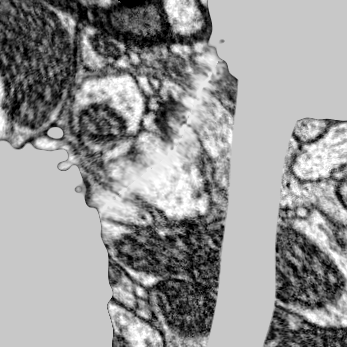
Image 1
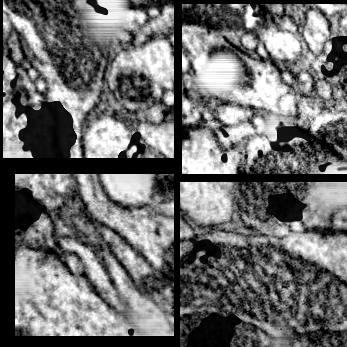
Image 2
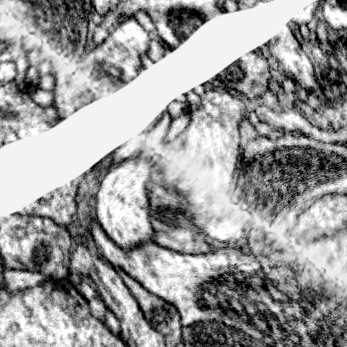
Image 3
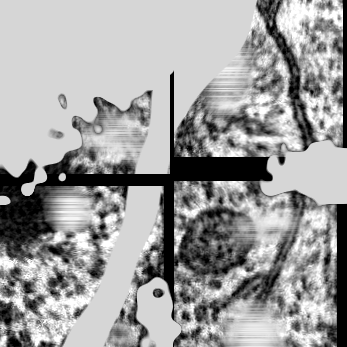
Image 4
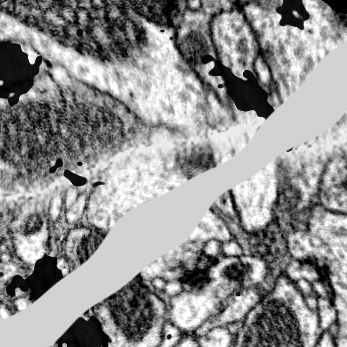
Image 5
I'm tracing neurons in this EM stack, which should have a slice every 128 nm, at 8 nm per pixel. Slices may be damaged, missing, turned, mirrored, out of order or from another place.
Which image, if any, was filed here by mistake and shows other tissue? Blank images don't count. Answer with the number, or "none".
4

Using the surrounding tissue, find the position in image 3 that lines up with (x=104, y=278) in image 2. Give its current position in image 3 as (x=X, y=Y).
(x=115, y=315)

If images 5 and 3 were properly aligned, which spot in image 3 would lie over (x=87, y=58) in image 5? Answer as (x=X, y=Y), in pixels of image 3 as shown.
(x=275, y=272)

